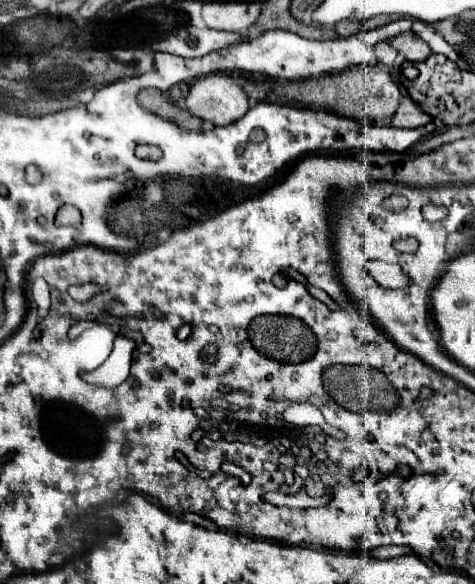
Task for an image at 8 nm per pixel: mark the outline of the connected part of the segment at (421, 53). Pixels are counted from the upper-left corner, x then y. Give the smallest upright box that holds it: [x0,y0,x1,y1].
[390,31,432,61]

